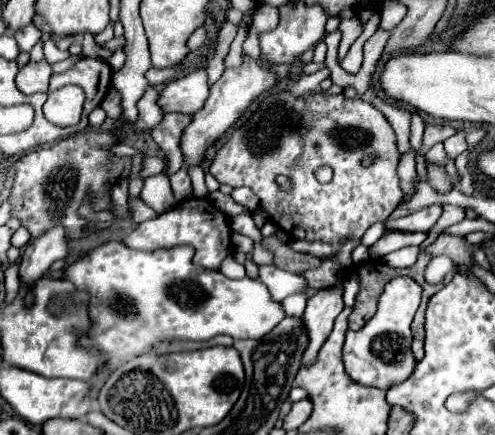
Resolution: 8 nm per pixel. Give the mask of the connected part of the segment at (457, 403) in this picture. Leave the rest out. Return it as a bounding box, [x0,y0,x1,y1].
[445,391,476,413]

